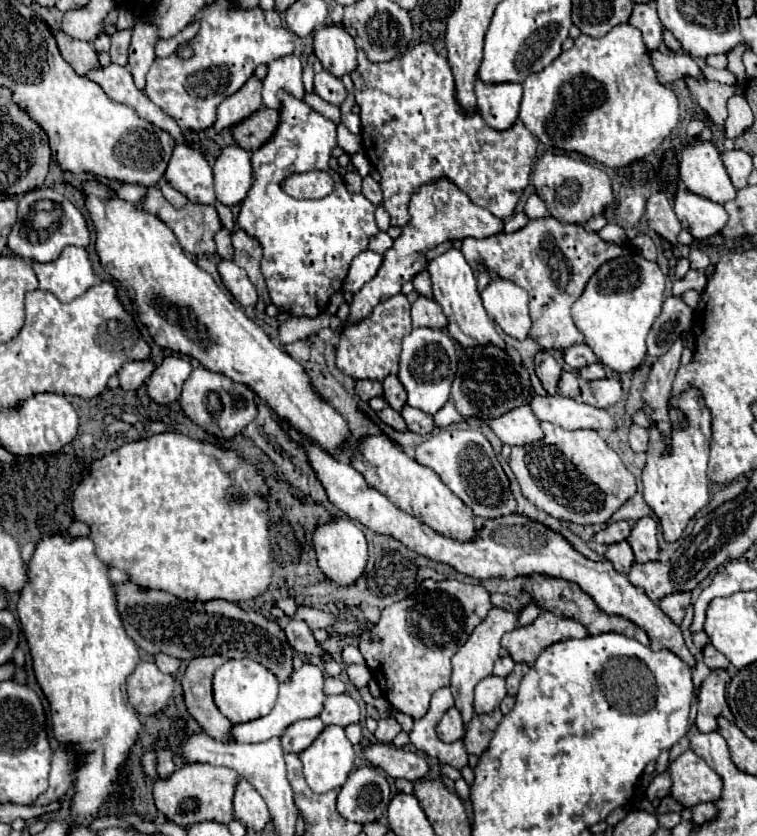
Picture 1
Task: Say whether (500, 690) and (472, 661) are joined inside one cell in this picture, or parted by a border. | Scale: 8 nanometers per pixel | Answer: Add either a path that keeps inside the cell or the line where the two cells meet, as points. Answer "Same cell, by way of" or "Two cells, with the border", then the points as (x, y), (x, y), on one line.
Two cells, with the border (475, 714), (473, 702), (475, 699), (475, 688), (477, 682), (480, 682), (481, 678), (493, 674)

